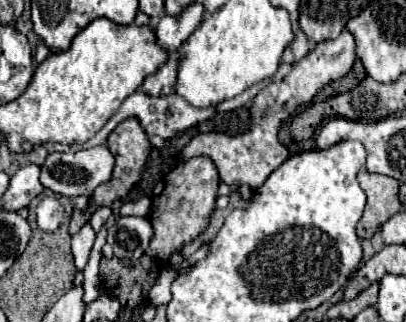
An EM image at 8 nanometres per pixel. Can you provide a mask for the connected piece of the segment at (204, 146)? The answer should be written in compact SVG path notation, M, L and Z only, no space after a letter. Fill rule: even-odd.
M347 29L335 41L321 41L307 57L303 57L293 65L291 73L281 83L271 83L269 87L259 91L251 107L253 117L251 117L251 129L247 133L235 137L227 137L223 133L199 133L183 149L183 157L191 159L195 155L205 155L217 165L219 181L227 185L247 183L251 189L259 189L263 181L289 157L287 147L283 147L277 137L283 121L299 105L307 105L321 87L345 77L351 71L355 57L357 57L355 39Z

